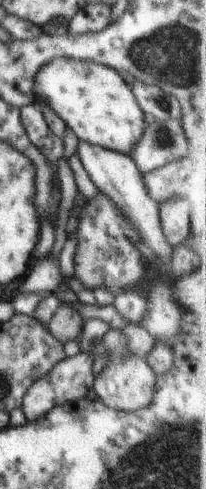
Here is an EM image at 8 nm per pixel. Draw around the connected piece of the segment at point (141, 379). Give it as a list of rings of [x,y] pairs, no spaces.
[[[132,354],[126,358],[113,356],[110,364],[104,367],[95,378],[92,387],[99,400],[102,400],[108,408],[124,412],[136,412],[140,408],[150,406],[158,388],[157,382],[155,372],[150,368],[147,358]]]

